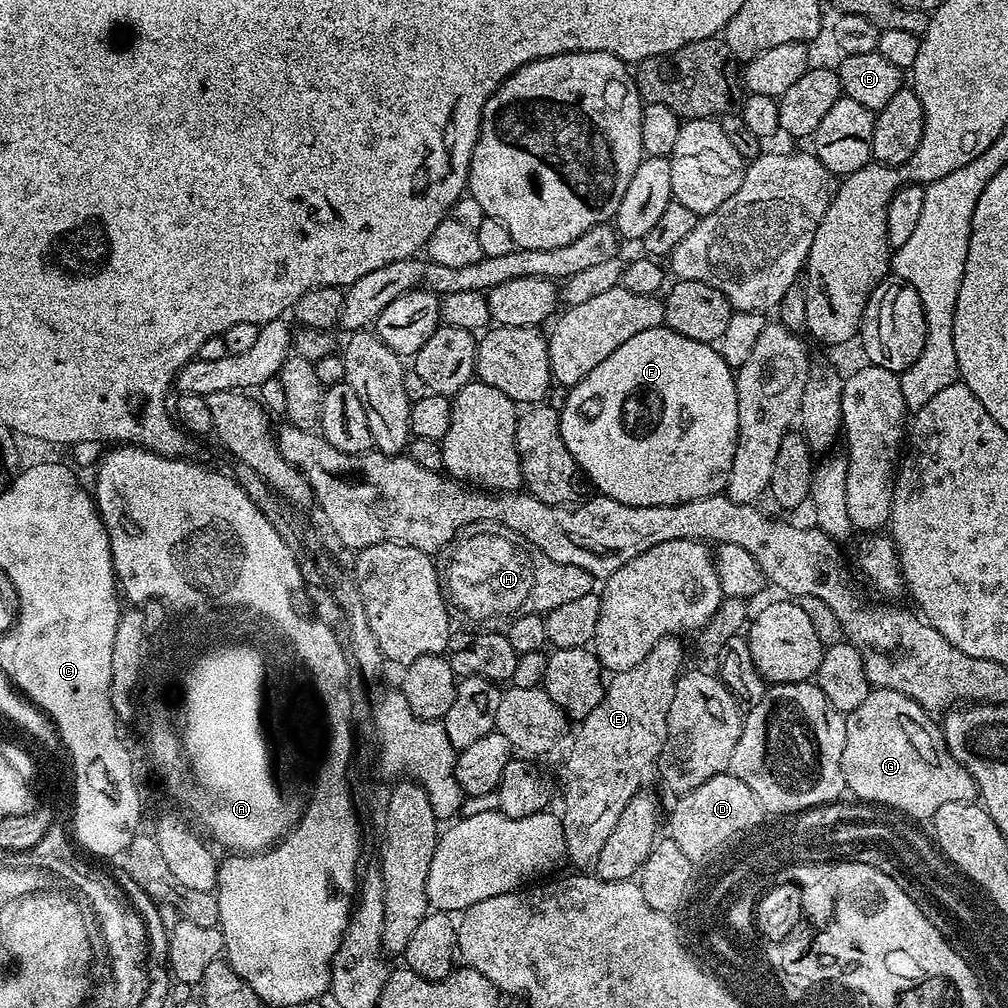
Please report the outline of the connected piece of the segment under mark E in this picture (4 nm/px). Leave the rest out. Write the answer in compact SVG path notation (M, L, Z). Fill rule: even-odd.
M663 636L658 643L634 666L625 672L615 673L607 681L602 702L590 710L590 714L579 725L572 749L564 760L564 816L562 815L562 848L576 864L591 865L598 850L614 830L618 814L626 802L641 789L640 779L648 767L657 763L664 739L668 733L668 711L674 698L676 682L681 675L680 663L684 660L684 648L676 636Z

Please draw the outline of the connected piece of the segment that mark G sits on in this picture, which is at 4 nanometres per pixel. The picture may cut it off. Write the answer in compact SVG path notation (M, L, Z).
M872 688L866 702L844 717L846 742L842 750L842 770L847 791L852 791L857 801L895 810L916 822L931 821L938 806L946 806L946 802L975 801L978 793L974 778L950 754L941 725L932 720L935 719L922 706L918 706L918 702L900 692Z

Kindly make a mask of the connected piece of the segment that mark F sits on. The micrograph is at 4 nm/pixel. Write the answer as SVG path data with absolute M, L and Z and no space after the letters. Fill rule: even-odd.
M661 326L642 330L642 334L634 334L634 338L622 342L610 358L598 362L582 382L567 389L568 397L564 400L564 408L559 409L560 437L564 448L576 459L577 469L592 479L595 491L601 496L608 496L620 504L630 506L670 506L690 502L694 498L706 498L723 493L728 486L730 466L734 462L734 450L738 438L738 394L736 393L736 377L734 368L724 361L719 351L712 344L703 344L694 338L686 338L673 328Z

